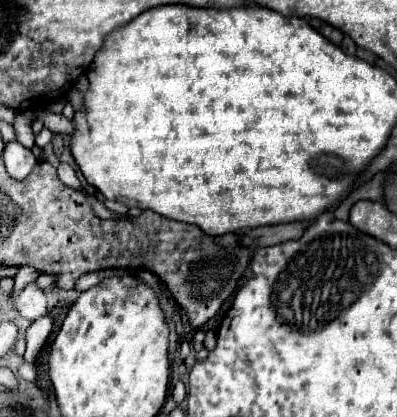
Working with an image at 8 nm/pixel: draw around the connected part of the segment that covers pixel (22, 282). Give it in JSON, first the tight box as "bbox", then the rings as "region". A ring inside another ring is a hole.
{"bbox":[16,266,40,290],"region":[[[22,266],[22,268],[18,270],[18,274],[16,274],[16,290],[20,290],[22,286],[26,286],[28,282],[34,282],[38,276],[40,276],[38,270],[34,270],[34,268],[30,268],[30,266],[28,266],[28,268]]]}

